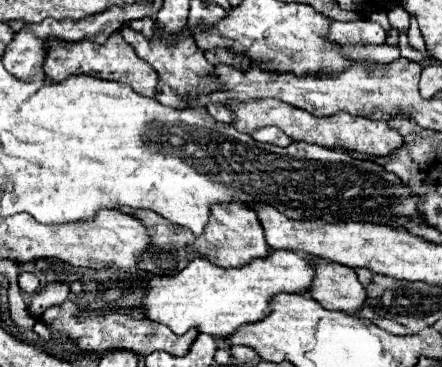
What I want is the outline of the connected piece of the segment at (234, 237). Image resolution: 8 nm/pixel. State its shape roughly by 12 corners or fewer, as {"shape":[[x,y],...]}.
{"shape":[[212,204],[204,236],[150,212],[156,244],[138,268],[176,274],[194,258],[238,268],[270,252],[244,204]]}

